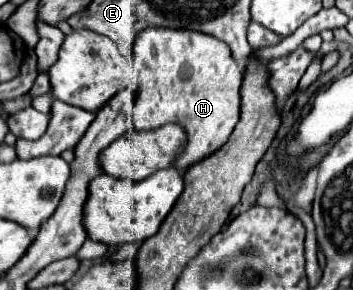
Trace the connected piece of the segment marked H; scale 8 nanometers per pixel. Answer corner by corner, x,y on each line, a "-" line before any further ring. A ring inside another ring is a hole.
146,27
138,33
134,47
128,55
122,55
128,59
126,69
126,89
118,91
107,103
114,103
124,109
126,115
126,133
130,131
149,131
152,127
160,127
160,123
184,123
184,129
188,131
188,143
184,149
184,155
176,161
176,169
186,171
188,165
204,159
210,155
210,151
220,149
230,133
234,131
238,119
240,119
240,81
242,81
242,69
232,57
232,51
224,41
204,35
200,31
190,29
170,29
170,27

